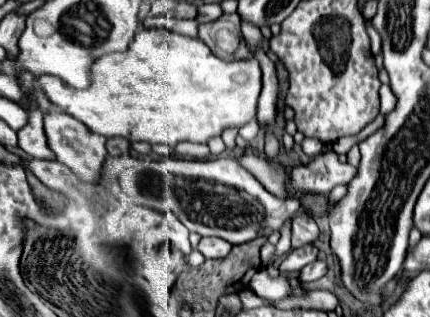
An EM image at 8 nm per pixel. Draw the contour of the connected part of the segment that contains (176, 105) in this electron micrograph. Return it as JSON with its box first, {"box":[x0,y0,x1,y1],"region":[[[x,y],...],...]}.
{"box":[37,28,261,146],"region":[[[143,28],[135,34],[127,50],[113,52],[95,60],[91,66],[91,84],[87,90],[75,90],[55,76],[39,76],[37,82],[51,104],[83,122],[95,134],[107,138],[121,136],[131,142],[143,140],[149,144],[175,146],[181,140],[205,144],[209,138],[219,136],[229,126],[241,128],[243,124],[251,122],[257,114],[261,68],[257,60],[219,60],[197,38],[187,38],[163,28]]]}

